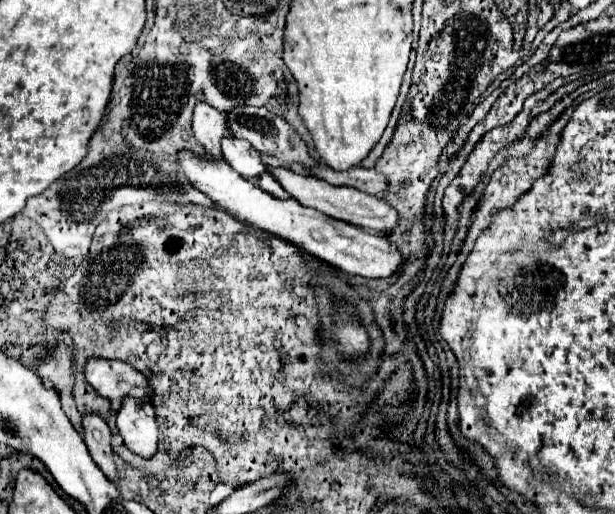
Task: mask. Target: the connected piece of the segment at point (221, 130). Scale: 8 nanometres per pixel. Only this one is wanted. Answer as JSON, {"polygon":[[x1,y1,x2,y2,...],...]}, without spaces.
{"polygon":[[199,102,193,110,193,134,213,158,219,158,221,156,219,140,229,134,225,114,217,112,213,106,205,102]]}

